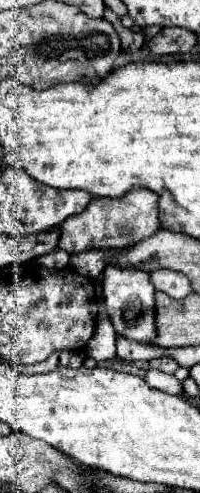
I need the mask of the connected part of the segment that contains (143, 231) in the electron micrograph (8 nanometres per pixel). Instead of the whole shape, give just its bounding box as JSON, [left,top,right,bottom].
[58,189,160,253]

